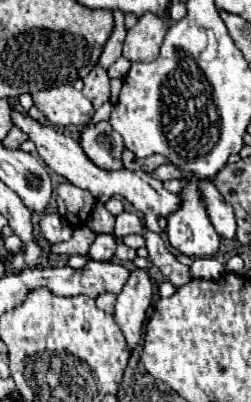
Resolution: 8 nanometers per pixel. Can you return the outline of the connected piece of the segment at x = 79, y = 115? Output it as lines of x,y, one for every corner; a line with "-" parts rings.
63,84
57,88
41,90
33,96
35,106
47,116
53,126
85,126
93,114
93,104
73,86

